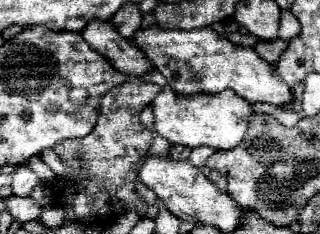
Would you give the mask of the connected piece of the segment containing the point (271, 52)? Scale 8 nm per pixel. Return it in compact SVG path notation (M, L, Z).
M260 40L260 42L256 42L254 50L256 50L264 60L274 62L274 60L278 60L280 52L282 52L286 46L288 46L286 40L272 40L272 42L264 42L264 40Z

